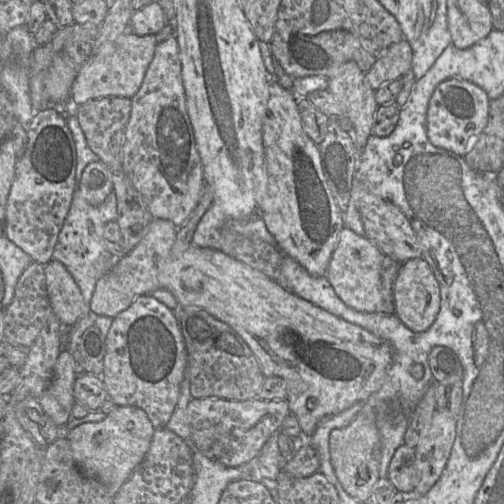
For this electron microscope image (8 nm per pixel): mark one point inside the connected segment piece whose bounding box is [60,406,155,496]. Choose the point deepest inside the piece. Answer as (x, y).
(110, 450)

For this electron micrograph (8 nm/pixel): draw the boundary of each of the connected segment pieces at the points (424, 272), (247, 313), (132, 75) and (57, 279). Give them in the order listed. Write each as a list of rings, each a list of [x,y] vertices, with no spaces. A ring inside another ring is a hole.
[[[421,257],[401,263],[393,286],[395,315],[413,332],[426,331],[440,309],[440,287],[429,264]]]
[[[153,218],[136,247],[120,258],[113,269],[97,281],[89,305],[91,314],[114,319],[136,297],[151,295],[157,289],[170,291],[181,308],[198,306],[204,309],[242,337],[256,356],[265,377],[281,377],[285,380],[290,414],[297,418],[302,435],[308,439],[323,418],[338,414],[356,403],[372,401],[392,363],[393,352],[388,342],[295,295],[262,272],[221,250],[190,245],[181,256],[173,256],[171,249],[177,230],[178,227],[171,221]]]
[[[130,29],[113,42],[105,42],[79,68],[71,90],[71,102],[79,106],[92,99],[117,96],[132,99],[138,92],[158,42],[155,35],[139,36]]]
[[[50,260],[45,265],[45,276],[52,311],[63,327],[72,328],[85,312],[81,290],[58,260]]]

